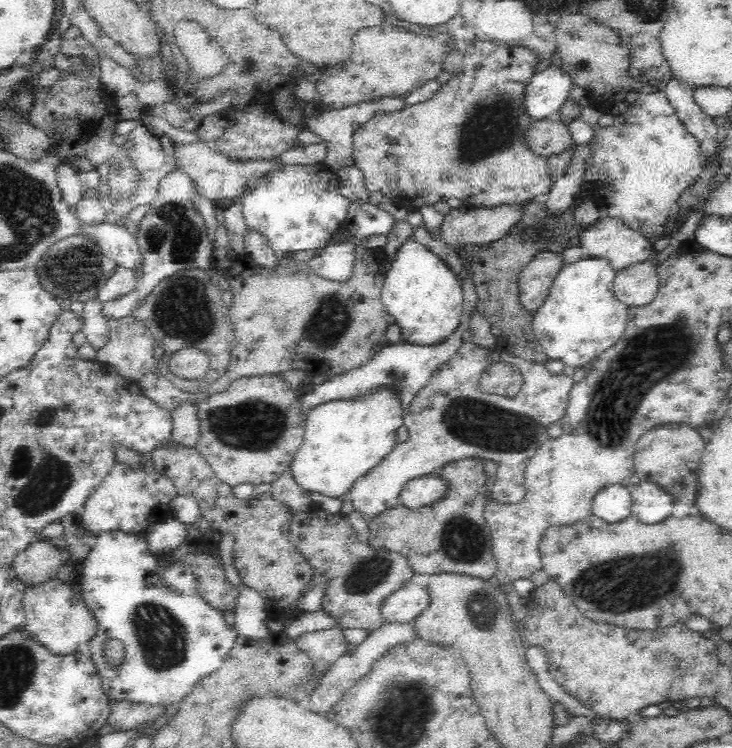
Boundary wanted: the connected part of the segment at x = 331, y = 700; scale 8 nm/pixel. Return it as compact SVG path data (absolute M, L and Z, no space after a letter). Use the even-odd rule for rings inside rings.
M386 622L380 628L373 630L360 646L348 652L342 658L338 658L330 666L330 670L318 682L316 690L311 693L310 709L312 711L326 713L331 706L334 706L341 699L342 693L346 689L349 689L360 677L367 674L376 660L380 660L380 657L390 652L392 648L410 644L410 642L414 642L418 637L414 623Z

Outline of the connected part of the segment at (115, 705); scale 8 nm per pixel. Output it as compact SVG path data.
M113 701L109 706L109 713L105 724L112 728L112 732L124 732L137 729L141 724L154 721L164 710L158 706L133 703L132 701Z

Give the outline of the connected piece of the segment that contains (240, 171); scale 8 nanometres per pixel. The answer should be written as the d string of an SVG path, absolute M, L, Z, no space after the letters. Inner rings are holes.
M205 140L186 144L174 143L173 146L178 169L194 181L197 194L209 199L216 209L223 208L225 210L228 208L236 196L245 194L258 177L274 166L270 160L258 160L258 162L256 160L254 162L240 159L231 160Z

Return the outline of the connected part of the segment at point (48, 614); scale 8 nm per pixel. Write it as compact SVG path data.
M56 577L42 584L27 587L23 596L24 626L34 633L34 639L43 642L53 653L73 653L79 644L88 642L97 631L96 617L86 604L75 581L64 581Z

